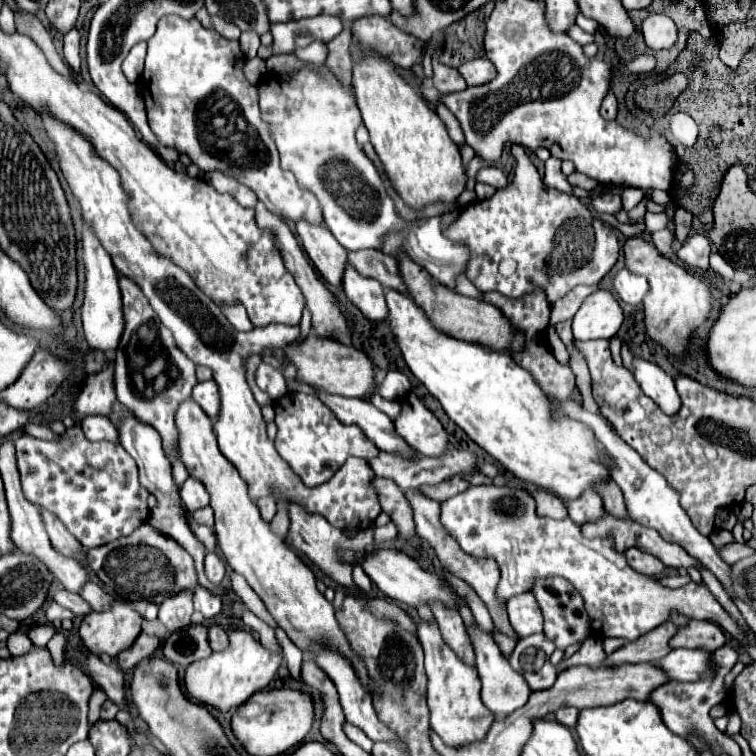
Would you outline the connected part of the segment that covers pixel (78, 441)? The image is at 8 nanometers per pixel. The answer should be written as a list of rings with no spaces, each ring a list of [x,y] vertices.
[[[80,427],[66,429],[60,443],[22,435],[14,441],[24,495],[30,503],[52,511],[84,545],[98,547],[130,535],[148,519],[148,489],[138,481],[138,469],[122,445],[92,443]]]

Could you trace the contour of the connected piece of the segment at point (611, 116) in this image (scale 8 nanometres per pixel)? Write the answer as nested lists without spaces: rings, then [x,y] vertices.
[[[612,91],[608,93],[601,105],[601,114],[606,120],[615,120],[618,111],[618,101]]]

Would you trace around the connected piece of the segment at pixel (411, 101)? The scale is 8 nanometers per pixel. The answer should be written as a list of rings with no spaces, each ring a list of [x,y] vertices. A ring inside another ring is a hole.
[[[374,53],[364,57],[364,61],[356,61],[354,93],[364,125],[370,131],[370,143],[402,201],[416,211],[424,209],[428,203],[454,203],[468,181],[460,149],[450,139],[440,117],[394,71],[394,65]]]

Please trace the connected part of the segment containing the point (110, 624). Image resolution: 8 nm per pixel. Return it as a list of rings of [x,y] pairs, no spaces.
[[[116,601],[112,605],[112,609],[106,613],[86,615],[78,627],[78,637],[88,653],[92,653],[92,655],[108,653],[110,657],[116,657],[120,651],[128,649],[134,643],[134,639],[140,635],[140,623],[142,623],[142,617],[136,611],[132,611],[128,605]]]

